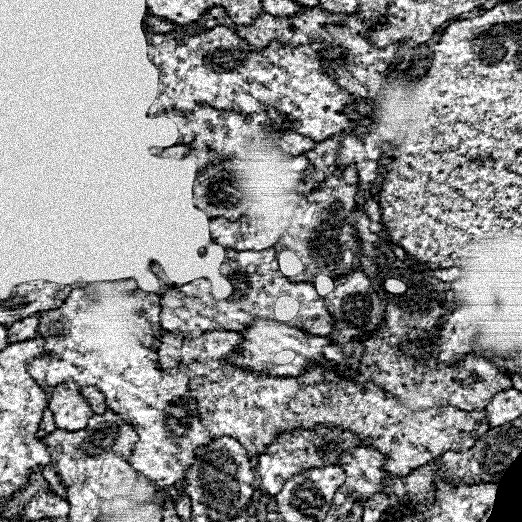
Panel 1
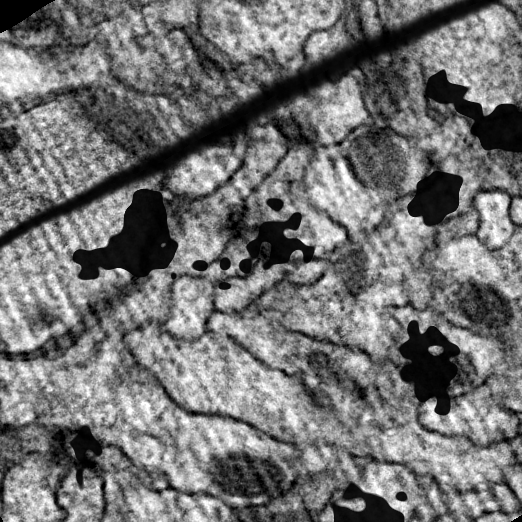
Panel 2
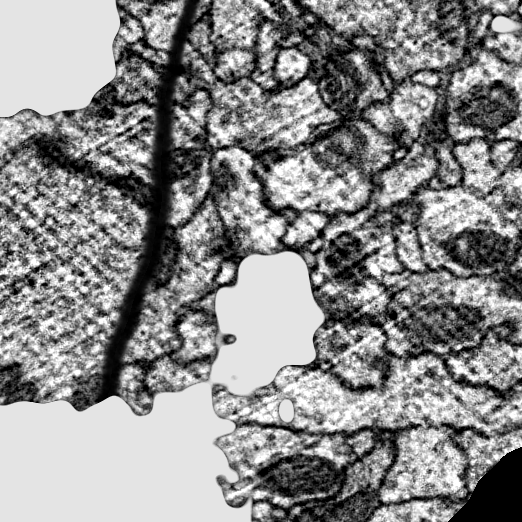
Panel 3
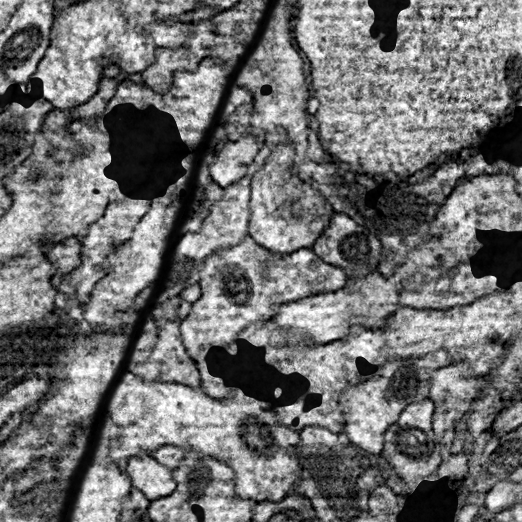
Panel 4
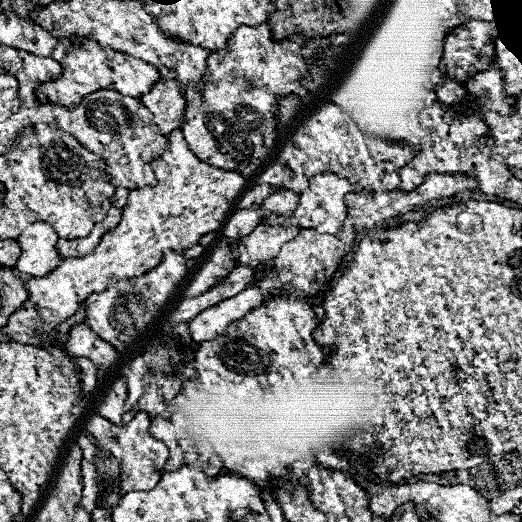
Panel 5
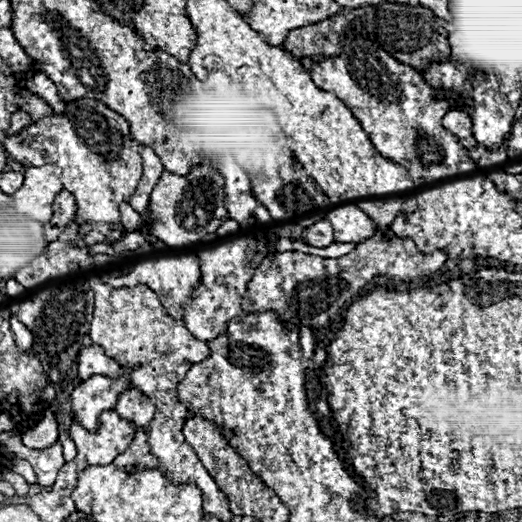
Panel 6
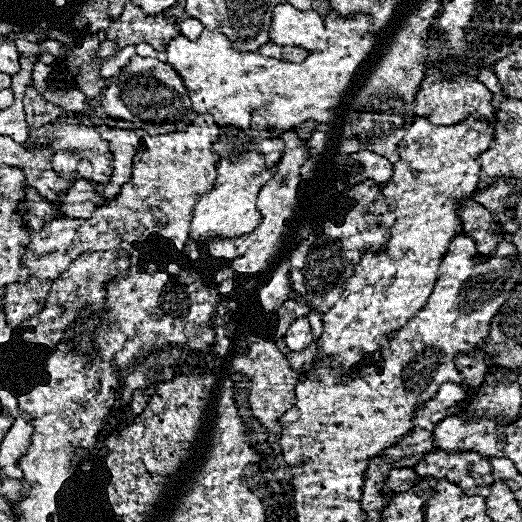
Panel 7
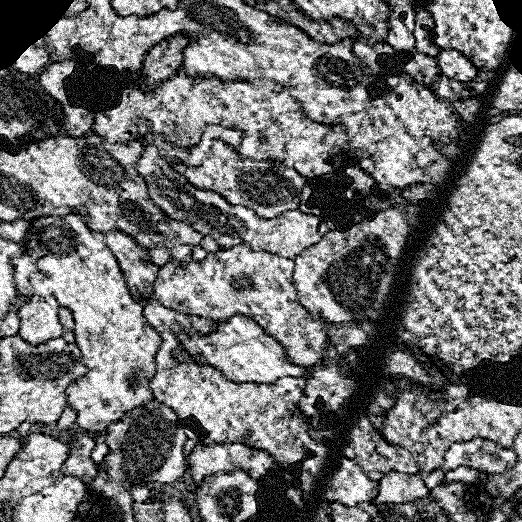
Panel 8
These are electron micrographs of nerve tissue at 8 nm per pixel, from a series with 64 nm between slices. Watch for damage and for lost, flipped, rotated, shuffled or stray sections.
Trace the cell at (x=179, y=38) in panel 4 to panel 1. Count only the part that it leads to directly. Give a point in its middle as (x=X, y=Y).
(x=277, y=4)

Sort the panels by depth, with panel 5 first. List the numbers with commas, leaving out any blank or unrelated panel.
5, 2, 3, 6, 7, 8, 1, 4

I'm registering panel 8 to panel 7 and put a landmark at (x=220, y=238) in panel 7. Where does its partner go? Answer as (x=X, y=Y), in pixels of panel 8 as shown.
(x=266, y=345)

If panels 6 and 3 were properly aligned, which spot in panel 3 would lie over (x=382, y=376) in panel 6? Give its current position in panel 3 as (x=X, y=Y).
(x=110, y=261)

